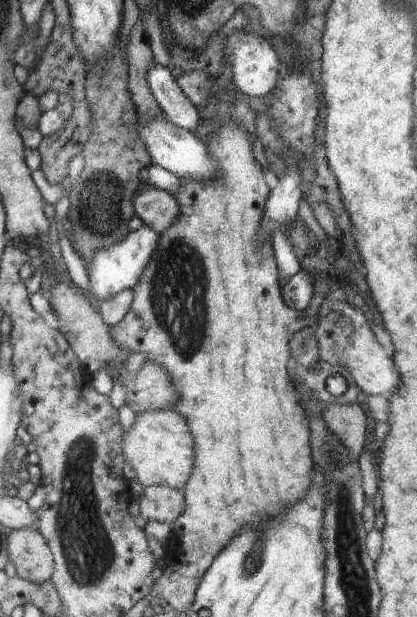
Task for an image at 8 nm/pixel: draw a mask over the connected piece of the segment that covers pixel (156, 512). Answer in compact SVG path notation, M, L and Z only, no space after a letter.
M161 485L145 487L138 501L139 516L145 521L172 524L185 510L183 491Z

